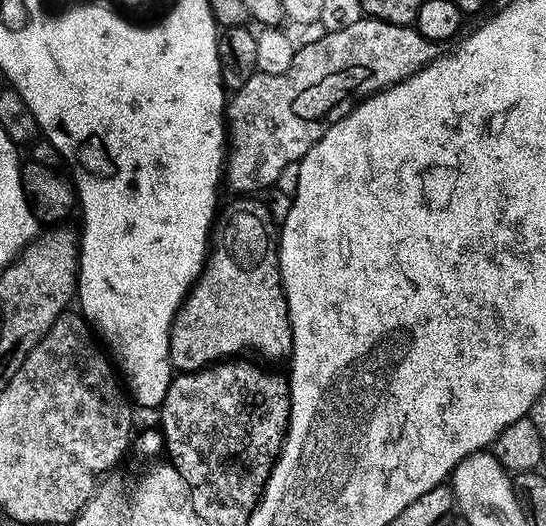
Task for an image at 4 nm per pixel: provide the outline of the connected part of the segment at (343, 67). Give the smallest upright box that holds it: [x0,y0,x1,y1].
[224,17,440,193]

